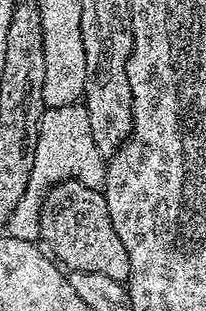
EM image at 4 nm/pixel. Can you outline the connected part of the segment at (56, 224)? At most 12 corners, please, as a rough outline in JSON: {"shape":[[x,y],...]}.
{"shape":[[59,182],[40,240],[66,270],[129,280],[100,189]]}

